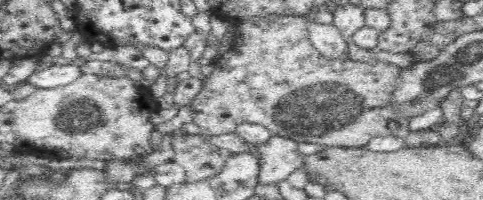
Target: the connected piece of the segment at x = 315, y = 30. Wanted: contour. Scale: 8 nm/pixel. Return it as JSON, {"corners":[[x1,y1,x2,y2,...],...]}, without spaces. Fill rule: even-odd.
{"corners":[[309,16,306,17,306,29,312,45,321,55,338,57,347,51,348,43,335,25,315,21]]}

